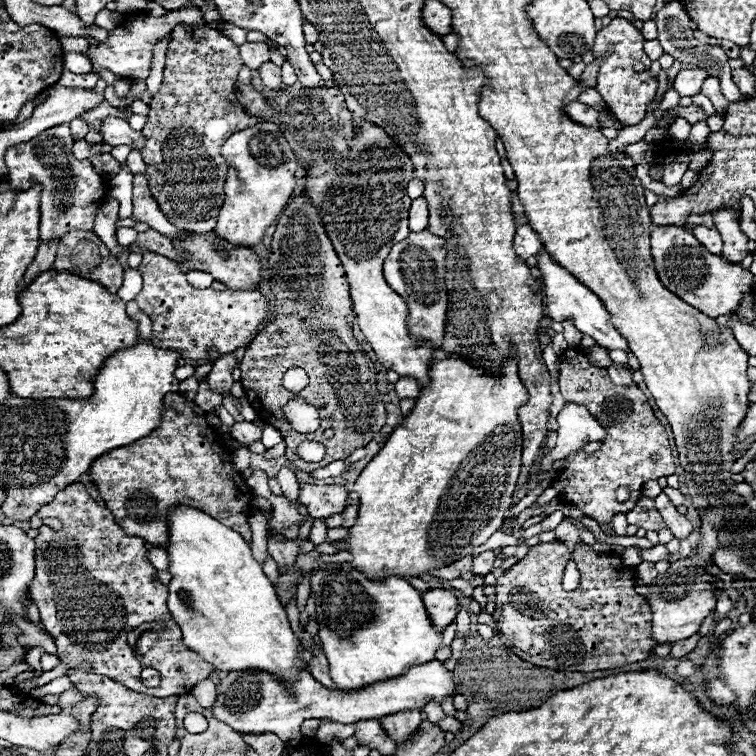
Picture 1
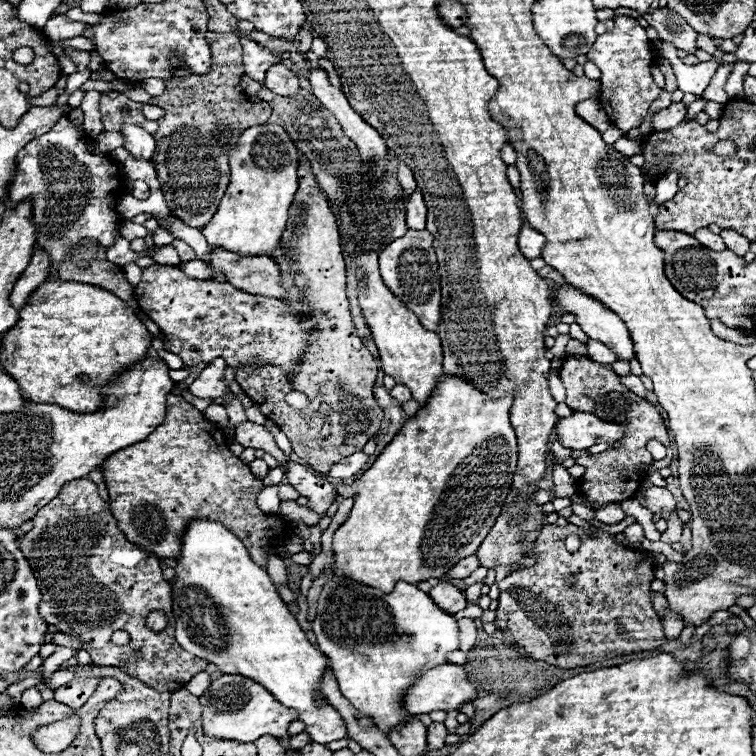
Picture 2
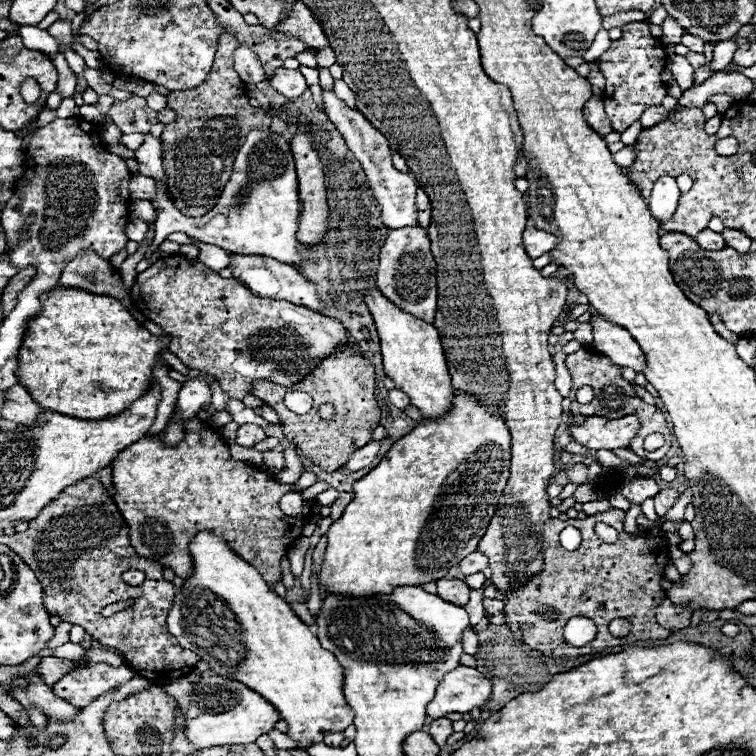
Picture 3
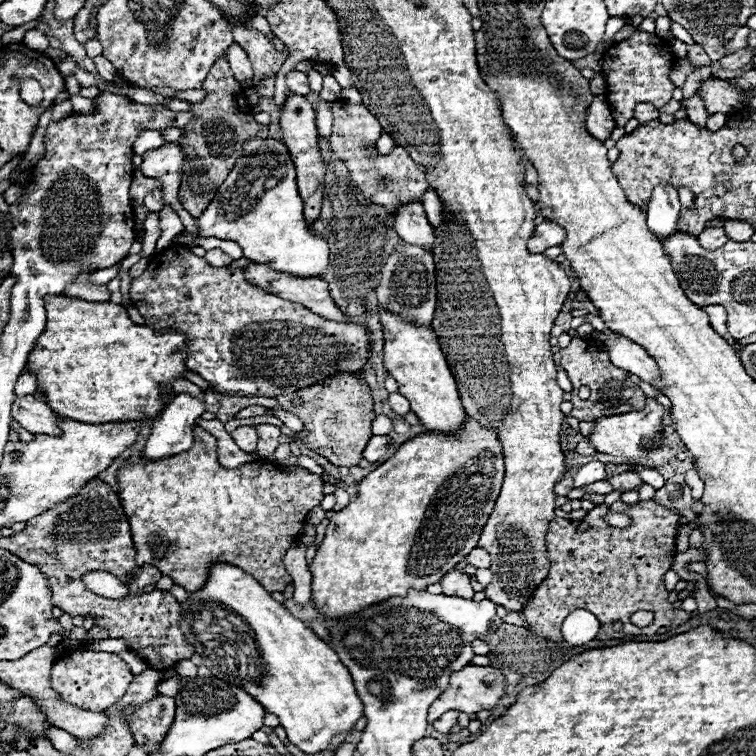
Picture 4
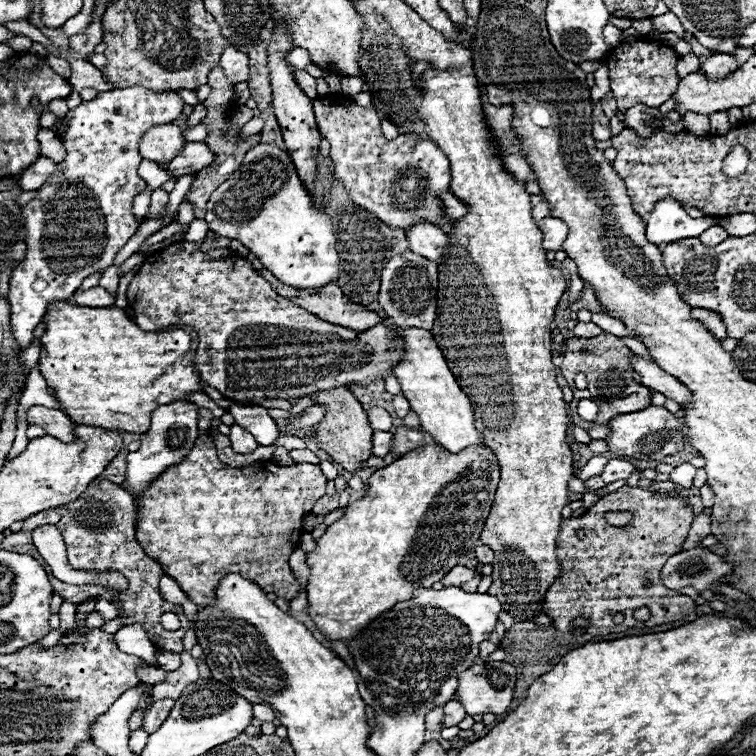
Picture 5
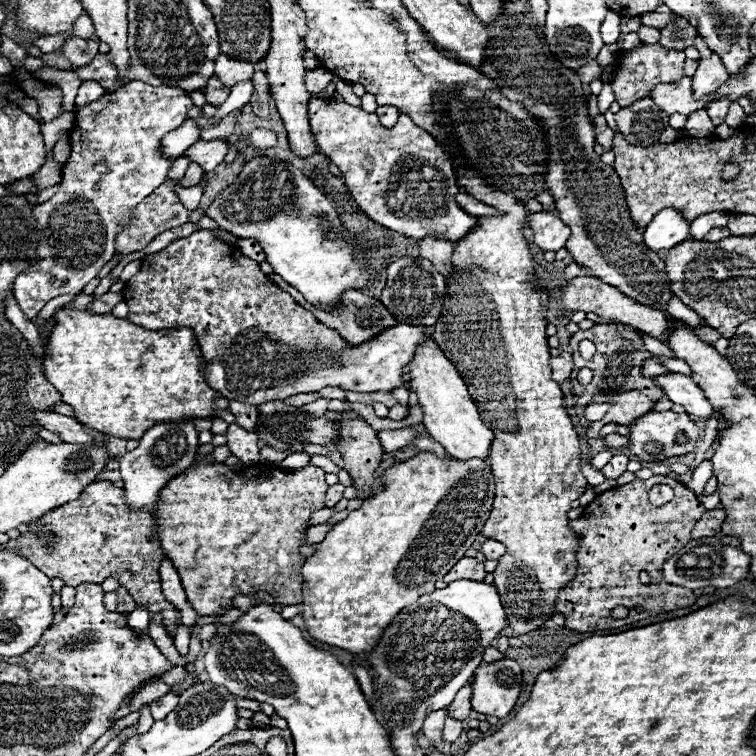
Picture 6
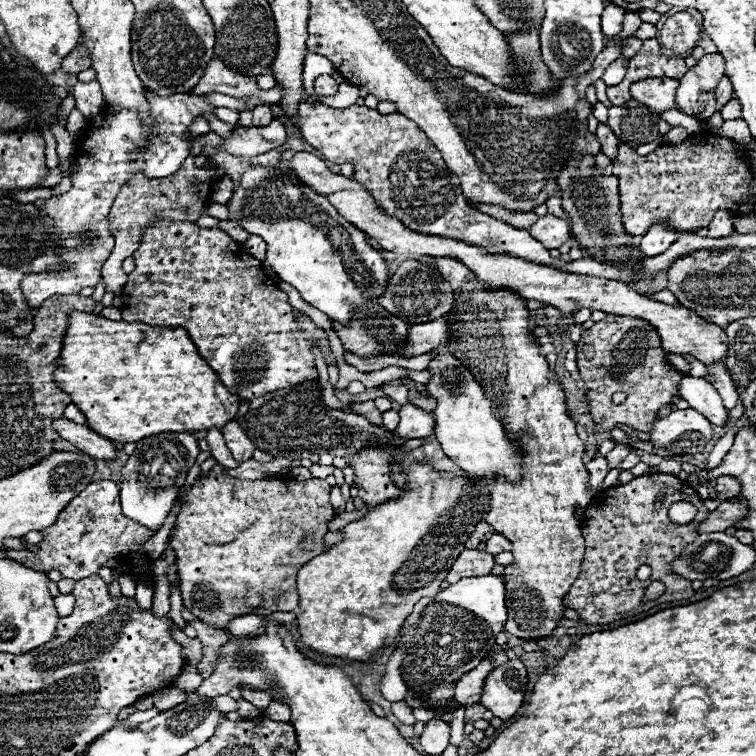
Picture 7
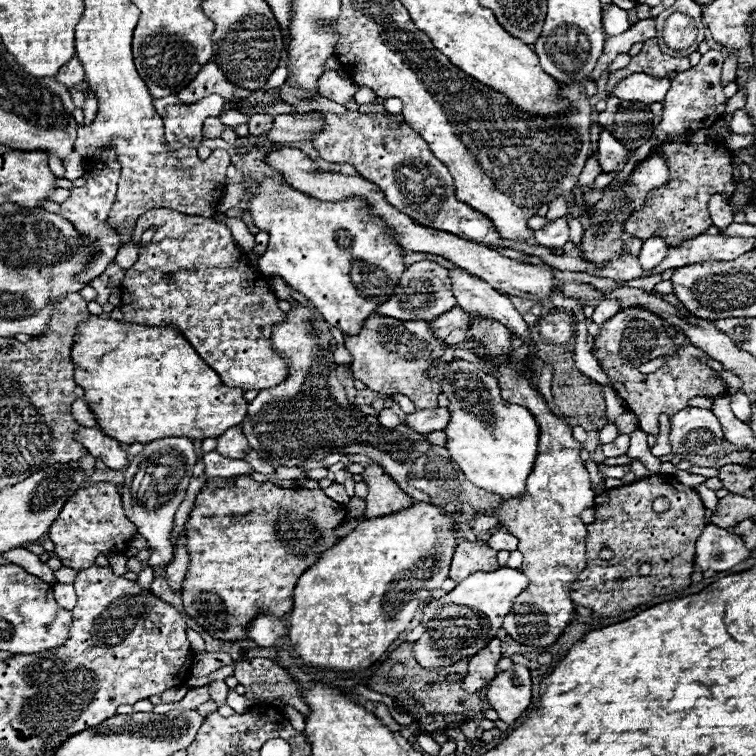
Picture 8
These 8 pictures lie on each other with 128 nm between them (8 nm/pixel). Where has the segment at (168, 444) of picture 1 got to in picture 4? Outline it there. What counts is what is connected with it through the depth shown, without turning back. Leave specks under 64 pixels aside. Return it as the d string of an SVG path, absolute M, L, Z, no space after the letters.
M200 426L194 428L194 446L188 452L180 452L180 456L168 460L158 460L156 464L124 464L118 472L118 494L138 550L136 562L156 566L164 576L170 576L174 584L184 586L188 592L204 588L214 562L246 570L268 592L284 592L292 578L284 570L282 558L298 540L308 512L322 502L322 486L322 476L312 474L306 468L284 472L270 462L252 462L228 470L220 466L216 458L216 438Z

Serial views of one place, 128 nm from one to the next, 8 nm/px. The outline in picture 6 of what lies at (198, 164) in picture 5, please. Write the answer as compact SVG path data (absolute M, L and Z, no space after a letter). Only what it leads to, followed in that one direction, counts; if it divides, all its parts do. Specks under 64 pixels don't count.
M198 140L196 144L192 144L188 148L188 152L184 156L188 156L190 162L198 162L204 172L212 172L222 162L226 152L228 152L228 142L222 142L222 140L210 140L210 142Z

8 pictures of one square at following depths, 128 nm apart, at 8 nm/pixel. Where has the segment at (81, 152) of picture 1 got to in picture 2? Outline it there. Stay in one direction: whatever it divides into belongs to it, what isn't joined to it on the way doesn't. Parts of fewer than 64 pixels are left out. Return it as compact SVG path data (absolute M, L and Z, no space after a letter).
M102 132L96 138L92 138L92 152L100 152L100 154L108 154L114 148L124 146L124 136L120 132Z

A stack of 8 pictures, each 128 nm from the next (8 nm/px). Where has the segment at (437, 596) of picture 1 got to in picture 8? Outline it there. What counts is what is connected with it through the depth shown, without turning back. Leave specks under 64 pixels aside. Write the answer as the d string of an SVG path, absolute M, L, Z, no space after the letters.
M464 540L454 550L452 564L450 564L450 578L454 582L460 582L472 572L488 572L492 568L498 568L496 550L492 550L482 540L476 540L476 542Z

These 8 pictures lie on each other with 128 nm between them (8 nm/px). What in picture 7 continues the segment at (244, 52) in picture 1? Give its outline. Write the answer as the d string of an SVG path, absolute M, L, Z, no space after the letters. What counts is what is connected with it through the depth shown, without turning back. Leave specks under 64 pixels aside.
M212 58L210 64L204 70L204 76L200 78L200 82L192 88L192 96L204 96L210 92L220 92L226 96L234 96L234 98L252 98L256 96L262 102L270 102L270 104L278 104L282 100L284 90L280 86L272 88L272 90L262 90L258 88L256 80L248 80L248 76L236 76L230 68L224 68L222 60Z

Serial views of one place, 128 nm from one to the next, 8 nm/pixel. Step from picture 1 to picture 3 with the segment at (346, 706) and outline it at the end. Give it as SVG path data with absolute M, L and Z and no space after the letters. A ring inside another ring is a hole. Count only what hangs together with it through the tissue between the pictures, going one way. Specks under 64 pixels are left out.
M460 666L452 672L448 672L448 676L444 676L444 680L440 682L440 688L436 690L436 696L434 700L428 704L428 716L430 718L442 718L446 714L452 714L452 712L470 712L472 708L482 708L488 698L492 694L492 680L486 678L482 672L478 672L476 668L470 668L470 666ZM222 676L202 678L198 682L188 682L188 678L172 680L170 684L162 686L184 712L184 734L192 746L198 750L212 748L212 746L226 746L226 744L250 744L256 742L258 736L268 734L274 730L274 724L280 720L280 714L268 704L264 698L256 696L244 684L226 680Z

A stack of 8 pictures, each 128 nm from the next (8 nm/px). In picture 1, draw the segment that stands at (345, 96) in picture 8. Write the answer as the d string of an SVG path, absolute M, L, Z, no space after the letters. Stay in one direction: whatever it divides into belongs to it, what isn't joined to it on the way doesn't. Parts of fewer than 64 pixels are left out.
M272 62L262 64L258 74L260 74L264 86L268 86L270 90L278 90L278 88L282 88L282 74L280 74L280 66L276 66L276 64L272 64Z

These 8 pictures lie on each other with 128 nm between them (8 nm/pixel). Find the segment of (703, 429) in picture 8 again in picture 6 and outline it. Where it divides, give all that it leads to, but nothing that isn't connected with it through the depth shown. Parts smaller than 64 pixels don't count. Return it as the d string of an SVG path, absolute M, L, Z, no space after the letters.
M648 412L644 414L638 422L632 424L632 432L628 434L630 438L630 450L632 454L640 456L646 462L656 462L656 460L666 460L672 456L682 456L688 454L696 448L700 430L696 426L694 420L690 420L690 416L684 414L676 414L676 412Z

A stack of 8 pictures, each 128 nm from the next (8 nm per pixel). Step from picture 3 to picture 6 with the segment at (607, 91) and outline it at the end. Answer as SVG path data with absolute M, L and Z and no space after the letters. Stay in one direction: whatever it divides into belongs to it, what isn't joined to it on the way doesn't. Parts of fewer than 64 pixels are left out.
M640 44L634 50L628 50L620 58L620 72L616 74L616 80L612 80L612 92L616 96L616 102L620 106L630 106L636 100L646 98L650 90L656 86L656 82L676 82L684 76L684 52L680 50L666 50L660 44Z

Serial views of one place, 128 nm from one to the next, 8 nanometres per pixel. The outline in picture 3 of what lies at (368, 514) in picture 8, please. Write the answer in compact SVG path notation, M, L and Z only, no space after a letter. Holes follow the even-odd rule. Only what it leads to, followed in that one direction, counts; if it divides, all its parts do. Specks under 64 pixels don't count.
M348 348L348 352L340 352L340 356L328 356L328 360L322 360L312 376L296 384L296 390L312 396L314 404L308 414L296 416L284 406L284 394L288 392L286 388L280 388L278 384L272 384L268 380L258 380L252 386L252 394L262 398L280 414L280 424L284 426L286 440L294 442L304 452L304 456L308 456L316 466L326 472L334 472L344 466L350 460L352 452L372 440L374 428L380 426L380 408L374 398L374 366L362 356L358 348ZM322 404L334 406L332 418L322 420L318 416L318 408Z

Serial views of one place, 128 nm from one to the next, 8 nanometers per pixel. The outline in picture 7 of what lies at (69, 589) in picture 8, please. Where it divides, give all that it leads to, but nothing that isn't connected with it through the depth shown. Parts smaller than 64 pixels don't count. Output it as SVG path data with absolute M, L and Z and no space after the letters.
M58 594L54 598L54 602L56 602L56 610L60 616L66 616L74 610L74 596L72 594Z

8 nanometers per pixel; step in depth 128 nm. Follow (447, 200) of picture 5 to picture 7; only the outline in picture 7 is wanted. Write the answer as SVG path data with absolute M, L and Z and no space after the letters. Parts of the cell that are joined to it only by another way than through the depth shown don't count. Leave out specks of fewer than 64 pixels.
M476 204L474 208L478 208L480 212L492 216L492 218L498 218L498 220L502 220L514 228L524 228L524 230L528 230L538 220L538 216L534 212L512 212L510 214L510 212L504 212L504 208L492 208L492 204L490 206L488 204Z

